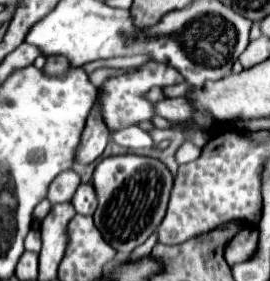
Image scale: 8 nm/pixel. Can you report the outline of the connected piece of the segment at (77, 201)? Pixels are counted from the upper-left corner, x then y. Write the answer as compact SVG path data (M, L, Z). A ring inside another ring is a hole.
M81 183L79 189L73 195L75 211L81 215L93 215L95 207L97 207L97 195L95 195L95 187L93 183Z

